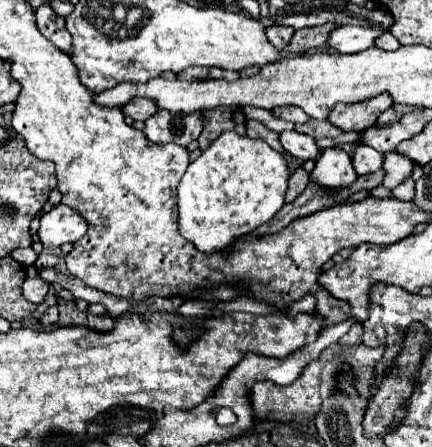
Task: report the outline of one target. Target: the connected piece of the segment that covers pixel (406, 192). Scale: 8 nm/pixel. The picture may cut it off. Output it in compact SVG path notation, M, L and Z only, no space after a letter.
M406 178L404 182L400 182L400 184L392 190L392 196L402 198L402 200L412 200L412 198L414 198L414 180L412 180L412 178Z

